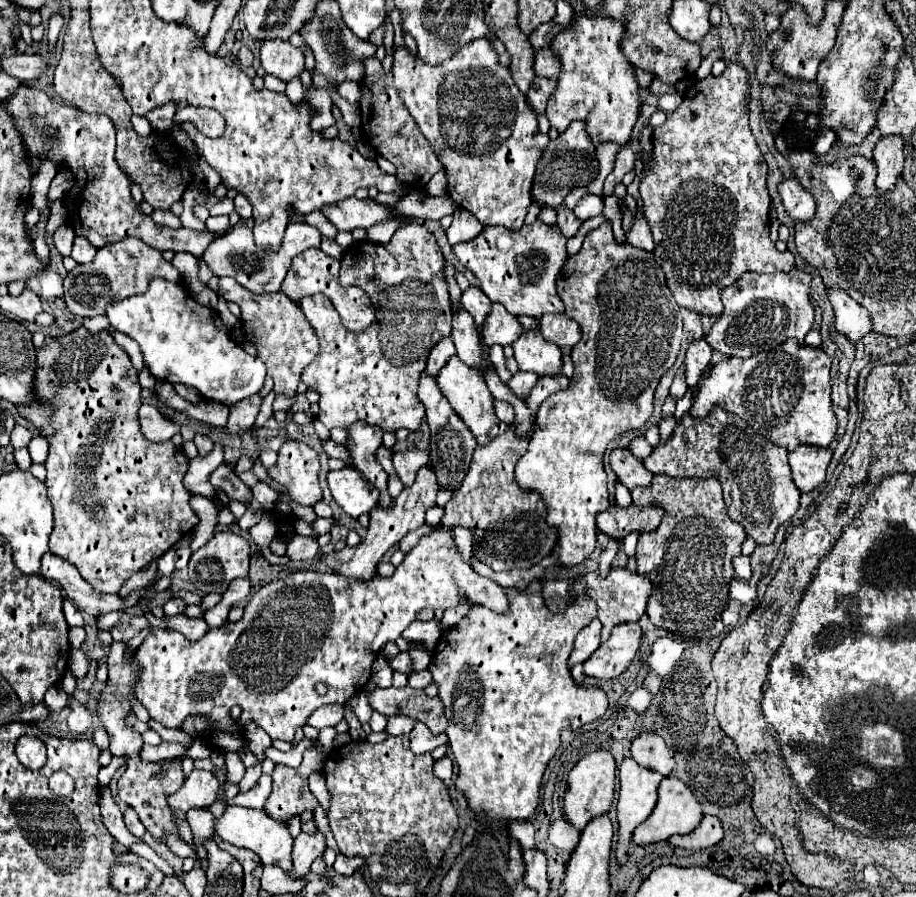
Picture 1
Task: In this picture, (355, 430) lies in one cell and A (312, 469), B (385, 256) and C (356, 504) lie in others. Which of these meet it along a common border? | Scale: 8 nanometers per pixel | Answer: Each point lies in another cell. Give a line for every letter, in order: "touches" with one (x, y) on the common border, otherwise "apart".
A: apart
B: touches (367, 423)
C: touches (369, 482)

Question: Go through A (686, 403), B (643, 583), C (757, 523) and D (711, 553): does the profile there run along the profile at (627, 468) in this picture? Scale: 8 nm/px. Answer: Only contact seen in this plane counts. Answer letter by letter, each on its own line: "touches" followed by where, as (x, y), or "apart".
A: apart
B: apart
C: touches (646, 467)
D: touches (643, 485)

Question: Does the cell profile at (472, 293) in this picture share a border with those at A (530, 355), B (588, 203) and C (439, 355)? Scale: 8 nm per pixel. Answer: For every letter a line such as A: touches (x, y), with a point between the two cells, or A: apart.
A: apart
B: apart
C: apart

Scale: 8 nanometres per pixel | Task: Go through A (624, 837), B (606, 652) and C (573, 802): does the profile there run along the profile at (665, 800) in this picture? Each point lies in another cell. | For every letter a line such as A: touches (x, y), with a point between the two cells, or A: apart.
A: touches (651, 810)
B: apart
C: apart

